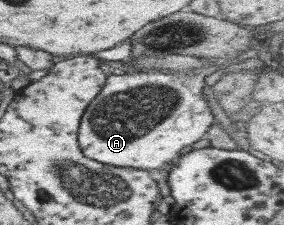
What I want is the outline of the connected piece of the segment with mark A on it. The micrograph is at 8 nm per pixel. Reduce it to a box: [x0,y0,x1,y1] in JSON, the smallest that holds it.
[77,68,214,171]

